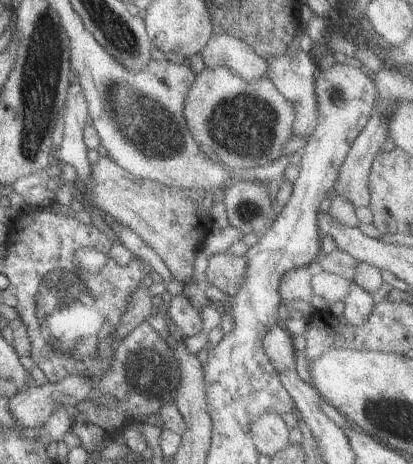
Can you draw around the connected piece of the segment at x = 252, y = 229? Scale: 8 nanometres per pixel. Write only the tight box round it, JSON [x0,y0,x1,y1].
[223,181,273,235]

